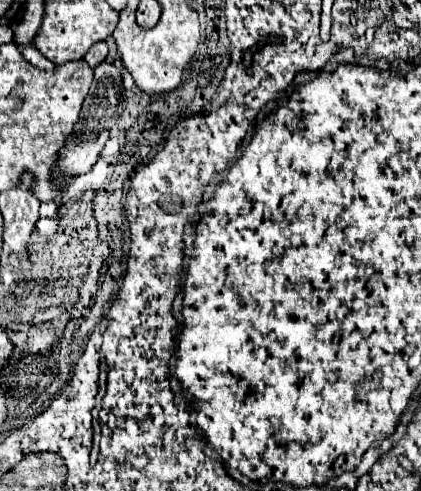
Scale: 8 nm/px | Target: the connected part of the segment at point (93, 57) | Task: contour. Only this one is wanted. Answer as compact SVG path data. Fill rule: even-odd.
M100 42L100 44L92 46L92 50L84 56L84 60L88 62L90 68L96 68L100 62L106 60L106 56L108 56L108 46L106 46L106 42Z

